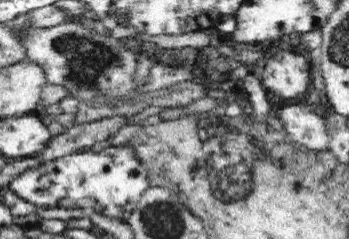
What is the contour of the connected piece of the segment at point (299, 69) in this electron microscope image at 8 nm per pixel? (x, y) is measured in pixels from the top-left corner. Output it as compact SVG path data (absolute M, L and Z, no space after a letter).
M279 49L267 58L260 79L264 89L283 99L293 99L308 91L313 71L313 65L305 57Z

